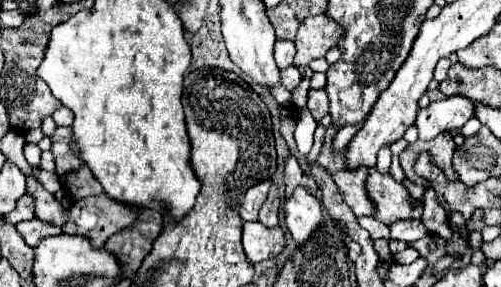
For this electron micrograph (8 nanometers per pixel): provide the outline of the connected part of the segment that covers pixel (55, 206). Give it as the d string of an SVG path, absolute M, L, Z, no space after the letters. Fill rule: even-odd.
M28 178L26 194L32 196L32 200L34 200L34 216L38 220L44 220L44 222L50 222L56 226L62 226L66 222L68 214L62 210L62 204L48 190L44 190L42 184L36 182L34 178Z

